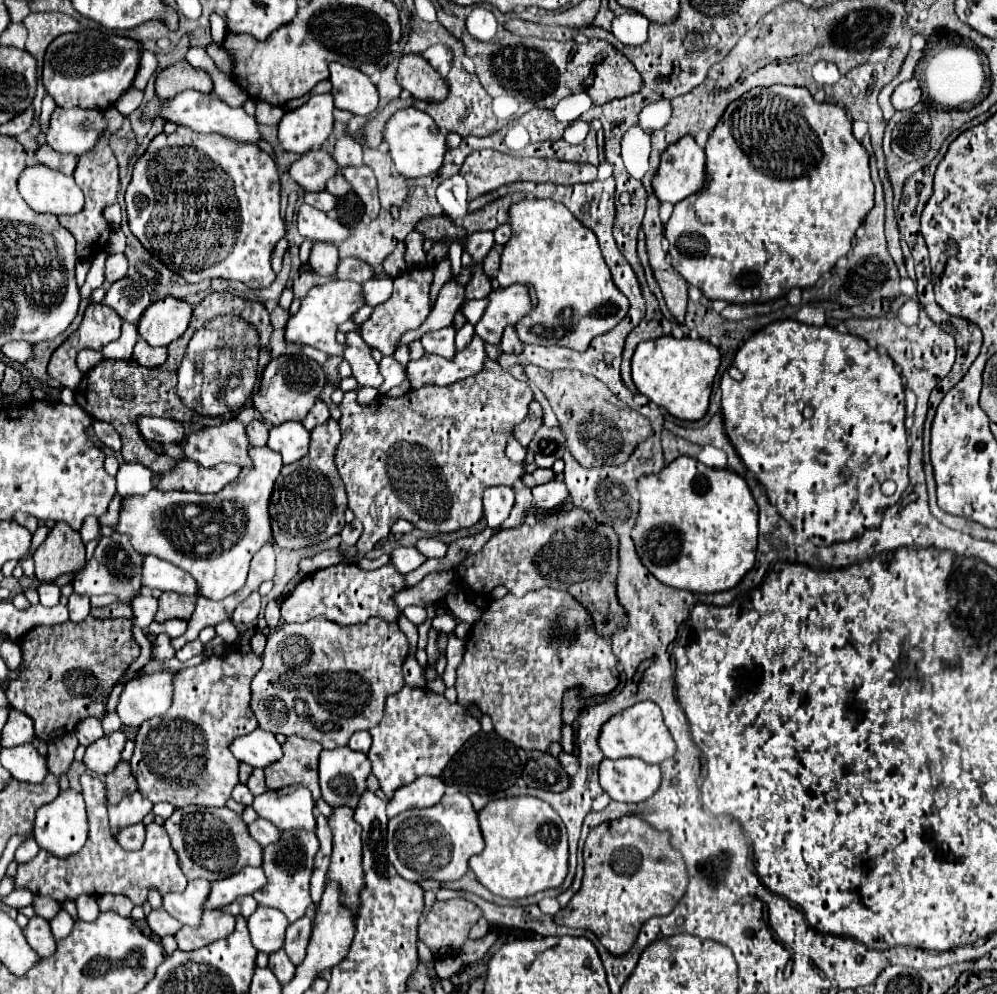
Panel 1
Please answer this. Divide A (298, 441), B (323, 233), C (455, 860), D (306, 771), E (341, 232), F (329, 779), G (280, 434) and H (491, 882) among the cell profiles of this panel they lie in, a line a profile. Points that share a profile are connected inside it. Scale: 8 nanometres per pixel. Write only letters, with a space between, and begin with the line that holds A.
A G
B E
C
D
F
H

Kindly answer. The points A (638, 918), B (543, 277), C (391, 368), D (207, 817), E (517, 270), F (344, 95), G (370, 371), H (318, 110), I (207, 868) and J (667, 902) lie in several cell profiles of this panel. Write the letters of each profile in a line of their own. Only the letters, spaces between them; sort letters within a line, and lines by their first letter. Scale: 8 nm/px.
A J
B E
C
D I
F
G
H

